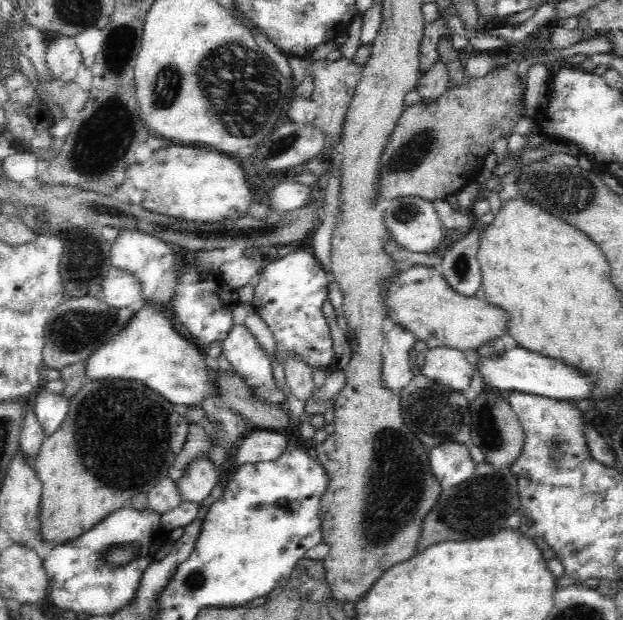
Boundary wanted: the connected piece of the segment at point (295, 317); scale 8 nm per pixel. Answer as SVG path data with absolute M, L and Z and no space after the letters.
M298 249L286 255L279 255L263 270L259 270L252 302L255 312L269 325L276 338L277 357L280 361L284 361L288 355L297 355L305 365L320 365L326 369L334 367L328 325L320 311L328 282L330 278L320 268L311 249Z

